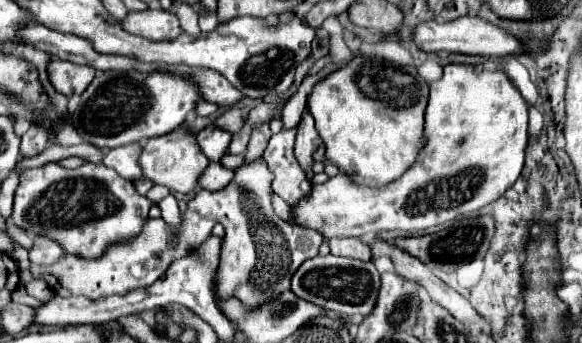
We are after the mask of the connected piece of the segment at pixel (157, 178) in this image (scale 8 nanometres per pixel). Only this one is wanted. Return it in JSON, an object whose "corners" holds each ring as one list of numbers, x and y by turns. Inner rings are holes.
{"corners":[[183,127,183,129,175,129,175,133,167,133,163,137,153,137,151,141,147,141,137,163,149,181,187,195,199,189,199,177,209,161,207,157,203,157,203,153,199,153,199,147,195,145,195,137]]}

